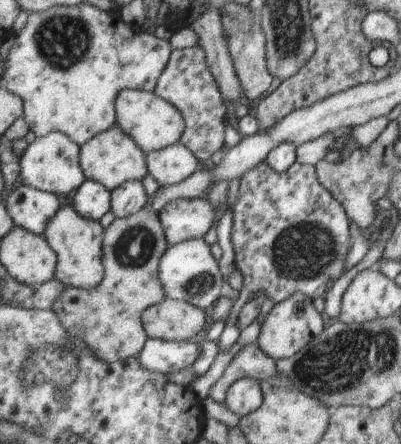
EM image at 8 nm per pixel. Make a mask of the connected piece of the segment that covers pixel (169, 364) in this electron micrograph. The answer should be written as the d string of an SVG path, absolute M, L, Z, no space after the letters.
M147 338L137 354L143 368L164 375L189 369L199 356L199 341L162 341Z

